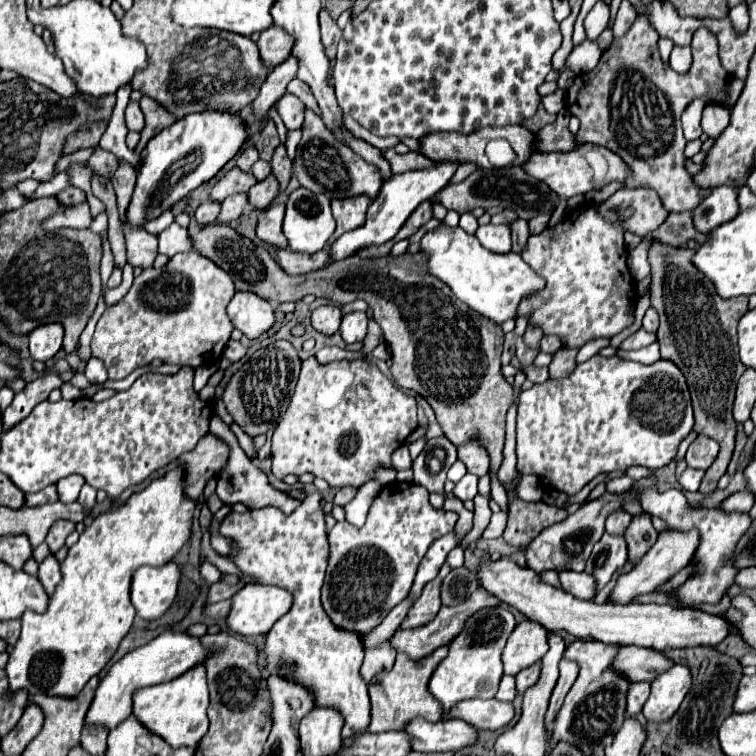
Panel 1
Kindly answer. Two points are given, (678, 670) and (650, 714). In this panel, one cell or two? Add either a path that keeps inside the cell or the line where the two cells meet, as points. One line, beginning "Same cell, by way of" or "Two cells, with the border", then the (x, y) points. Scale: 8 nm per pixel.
Same cell, by way of (662, 695)

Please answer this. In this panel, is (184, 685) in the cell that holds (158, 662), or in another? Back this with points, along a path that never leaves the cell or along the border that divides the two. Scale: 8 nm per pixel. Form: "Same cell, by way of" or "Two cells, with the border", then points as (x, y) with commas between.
Two cells, with the border (133, 693), (140, 688), (171, 682), (178, 678), (178, 676), (183, 676), (188, 670), (199, 665), (205, 665)

